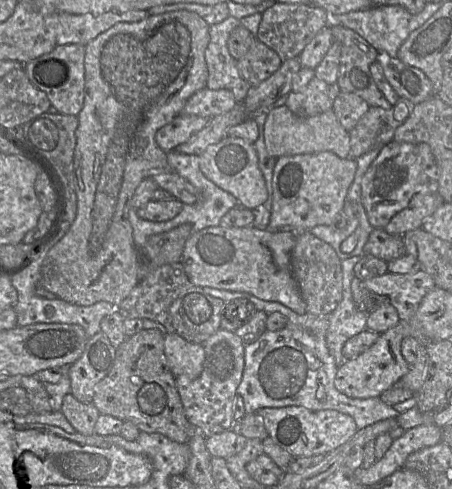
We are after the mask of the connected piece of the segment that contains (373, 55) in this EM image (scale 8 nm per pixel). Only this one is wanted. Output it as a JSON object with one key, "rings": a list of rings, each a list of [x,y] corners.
{"rings":[[[342,25],[331,26],[335,42],[341,44],[341,63],[338,85],[341,92],[353,93],[365,100],[370,107],[391,109],[370,72],[370,65],[377,60],[378,51],[363,37]]]}

